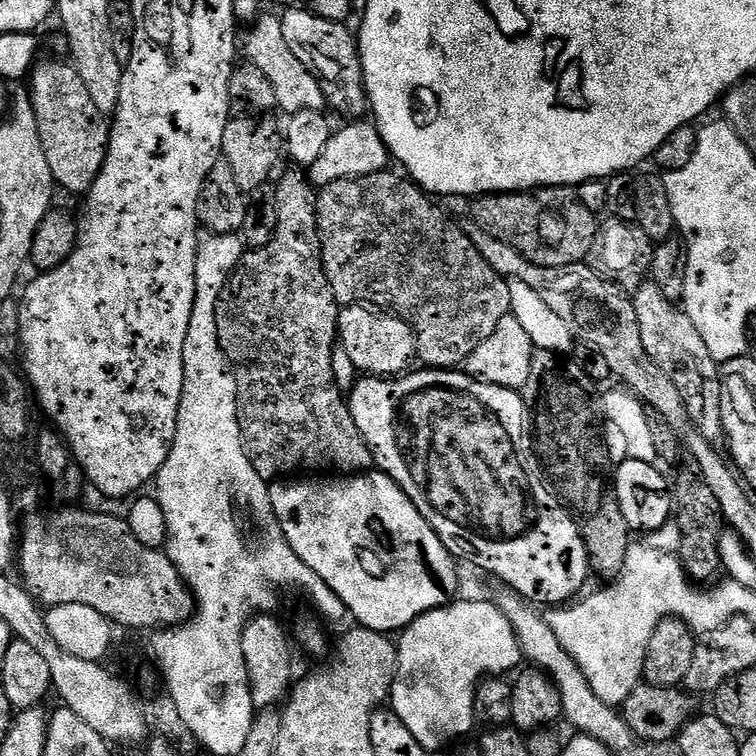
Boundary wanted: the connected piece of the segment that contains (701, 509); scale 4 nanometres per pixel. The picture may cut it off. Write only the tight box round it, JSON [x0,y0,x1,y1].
[672,449,722,582]

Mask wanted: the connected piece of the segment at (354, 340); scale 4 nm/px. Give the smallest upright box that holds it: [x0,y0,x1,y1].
[338,304,417,378]

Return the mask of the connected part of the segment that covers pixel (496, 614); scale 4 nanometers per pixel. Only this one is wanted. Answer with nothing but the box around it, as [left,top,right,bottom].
[390,599,522,754]

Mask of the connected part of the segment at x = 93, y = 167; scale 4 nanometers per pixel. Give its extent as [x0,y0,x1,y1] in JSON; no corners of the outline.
[30,59,110,194]

